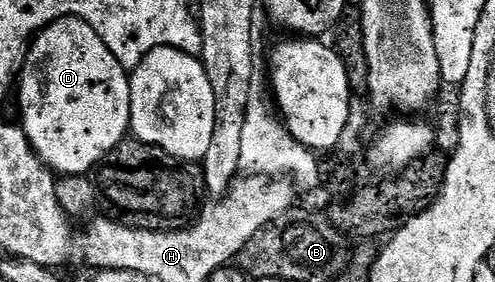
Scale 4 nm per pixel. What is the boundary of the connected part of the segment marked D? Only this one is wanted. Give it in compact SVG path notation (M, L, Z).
M59 18L34 35L23 69L17 75L19 114L25 136L39 158L59 176L90 175L103 157L120 149L131 129L131 79L129 71L109 52L105 40L80 18Z

